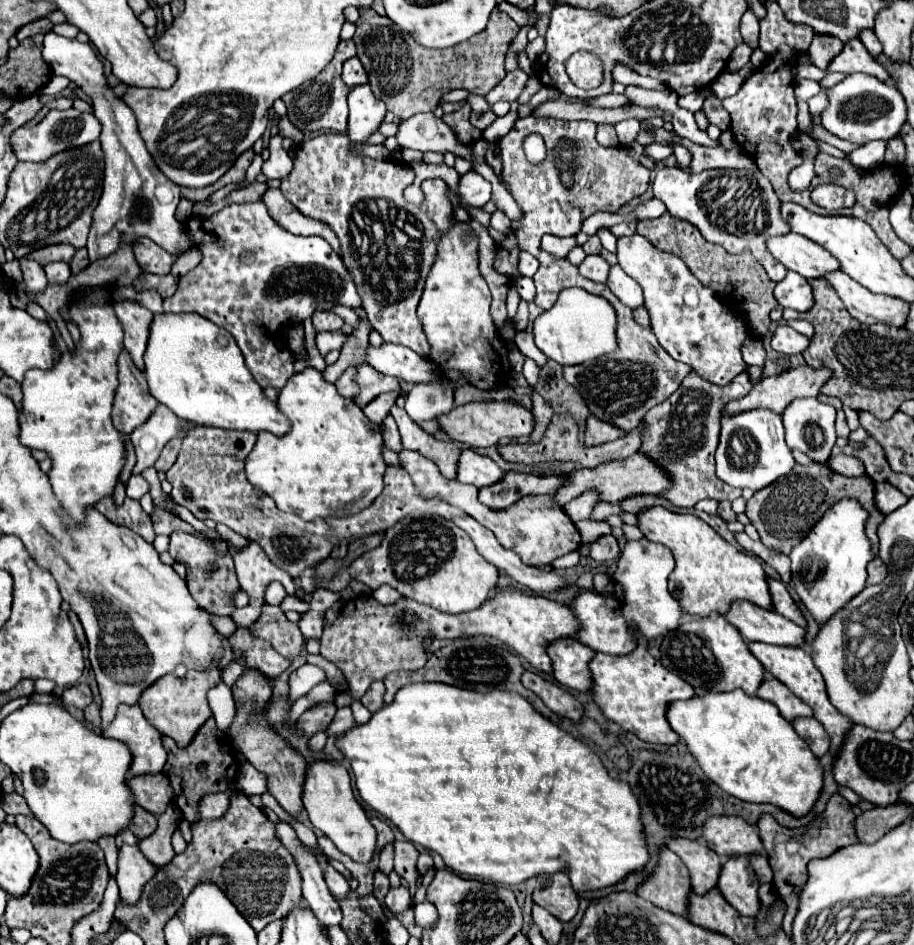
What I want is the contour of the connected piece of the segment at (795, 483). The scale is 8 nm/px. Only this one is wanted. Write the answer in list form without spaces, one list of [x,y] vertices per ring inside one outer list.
[[[796,464],[794,470],[772,482],[772,486],[762,488],[756,492],[746,506],[746,516],[754,524],[754,528],[760,534],[760,540],[764,546],[790,554],[790,550],[806,538],[806,534],[816,526],[816,522],[822,518],[822,514],[836,502],[844,498],[856,498],[864,510],[868,510],[868,522],[866,522],[866,534],[872,542],[872,552],[878,550],[878,536],[876,536],[876,526],[882,522],[882,512],[876,508],[874,502],[874,482],[868,476],[858,476],[858,478],[848,478],[842,476],[826,466],[820,464],[810,464],[810,466],[800,466]]]

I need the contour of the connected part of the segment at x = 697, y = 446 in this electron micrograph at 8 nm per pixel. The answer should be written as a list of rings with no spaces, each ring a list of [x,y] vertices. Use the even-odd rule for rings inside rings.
[[[694,370],[684,378],[680,384],[680,390],[672,394],[666,402],[654,406],[644,416],[646,430],[642,440],[642,452],[650,454],[672,478],[672,488],[662,492],[672,504],[682,508],[692,508],[702,498],[714,498],[714,500],[736,500],[742,496],[740,488],[732,488],[720,478],[716,478],[716,462],[714,452],[718,446],[718,434],[720,434],[720,410],[726,402],[736,400],[744,394],[748,394],[752,388],[748,374],[738,374],[728,386],[716,386],[704,378],[700,378]]]

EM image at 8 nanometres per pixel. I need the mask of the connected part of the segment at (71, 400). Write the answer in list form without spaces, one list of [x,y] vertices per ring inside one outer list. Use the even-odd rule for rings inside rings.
[[[72,296],[64,308],[64,314],[78,324],[82,340],[74,354],[64,354],[52,370],[28,370],[22,382],[24,392],[24,412],[20,414],[20,442],[28,448],[46,450],[54,462],[50,470],[50,482],[56,498],[66,508],[66,512],[80,522],[84,518],[84,508],[92,506],[96,500],[114,492],[116,480],[124,466],[124,444],[120,432],[112,426],[110,410],[116,390],[116,358],[122,350],[122,328],[112,310],[112,304],[104,306],[82,306],[80,296]]]

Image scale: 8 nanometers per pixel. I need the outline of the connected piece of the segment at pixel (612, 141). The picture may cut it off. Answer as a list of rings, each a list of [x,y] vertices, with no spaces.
[[[598,124],[596,140],[598,140],[602,146],[610,146],[610,148],[614,148],[614,146],[620,144],[620,142],[618,142],[618,136],[616,136],[616,132],[614,132],[614,126],[610,126],[610,124]]]

